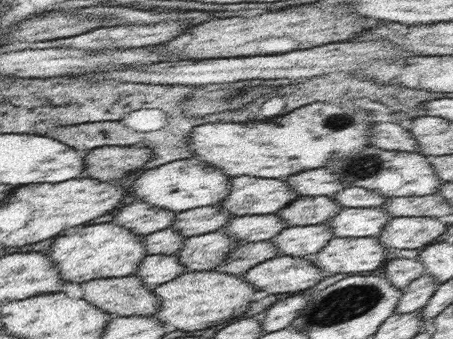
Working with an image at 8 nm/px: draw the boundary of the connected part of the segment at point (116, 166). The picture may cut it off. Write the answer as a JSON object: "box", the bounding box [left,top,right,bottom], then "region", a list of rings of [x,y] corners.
{"box":[85,146,153,182],"region":[[[101,146],[87,154],[85,172],[89,178],[97,178],[101,182],[125,178],[129,172],[143,168],[151,156],[153,151],[146,146]]]}

